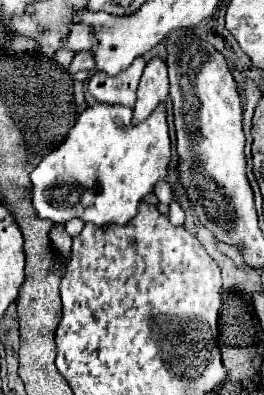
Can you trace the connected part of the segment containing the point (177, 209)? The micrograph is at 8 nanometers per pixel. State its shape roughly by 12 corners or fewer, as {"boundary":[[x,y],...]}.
{"boundary":[[177,202],[169,204],[169,220],[183,226],[185,212]]}

